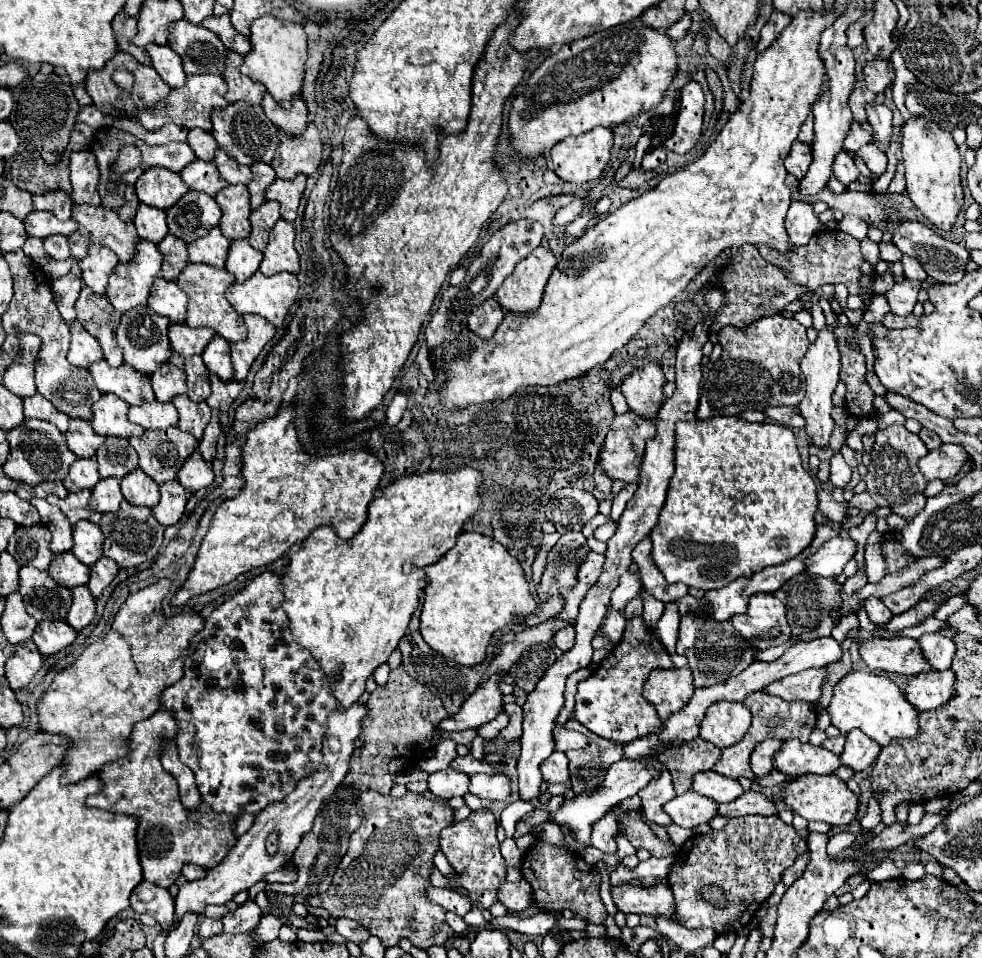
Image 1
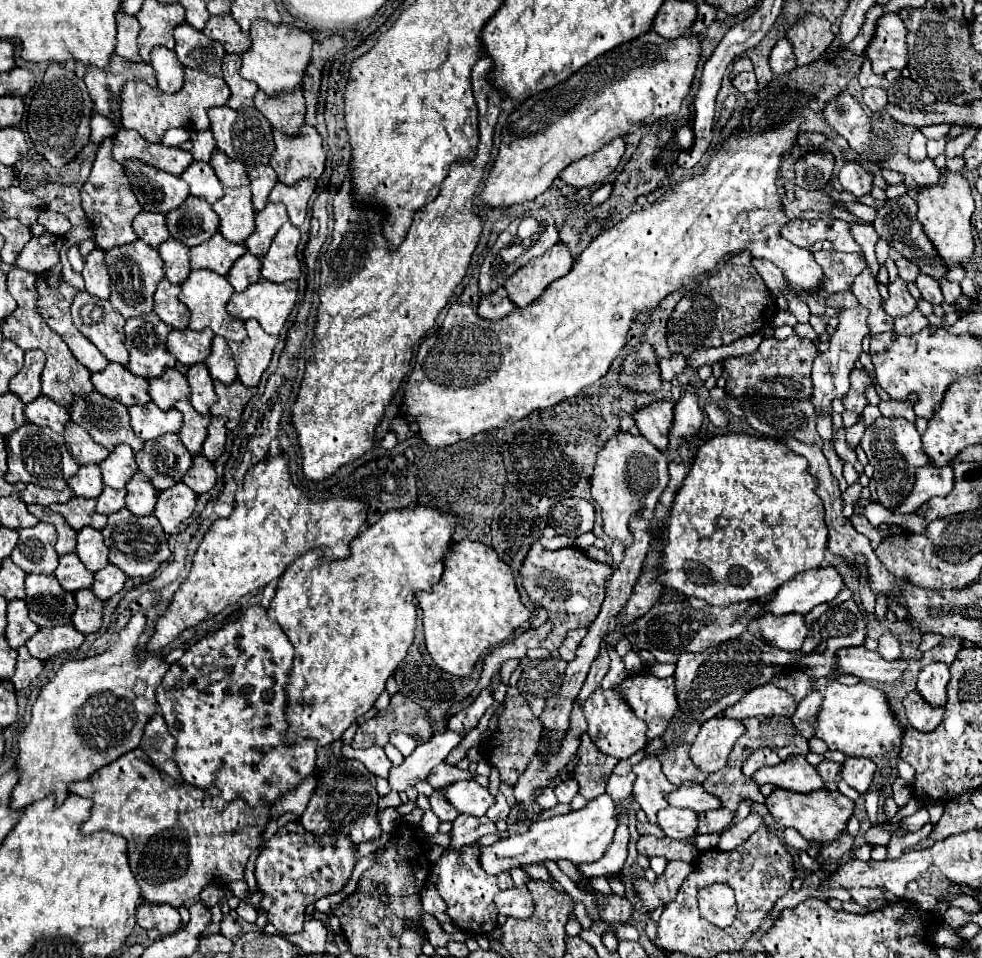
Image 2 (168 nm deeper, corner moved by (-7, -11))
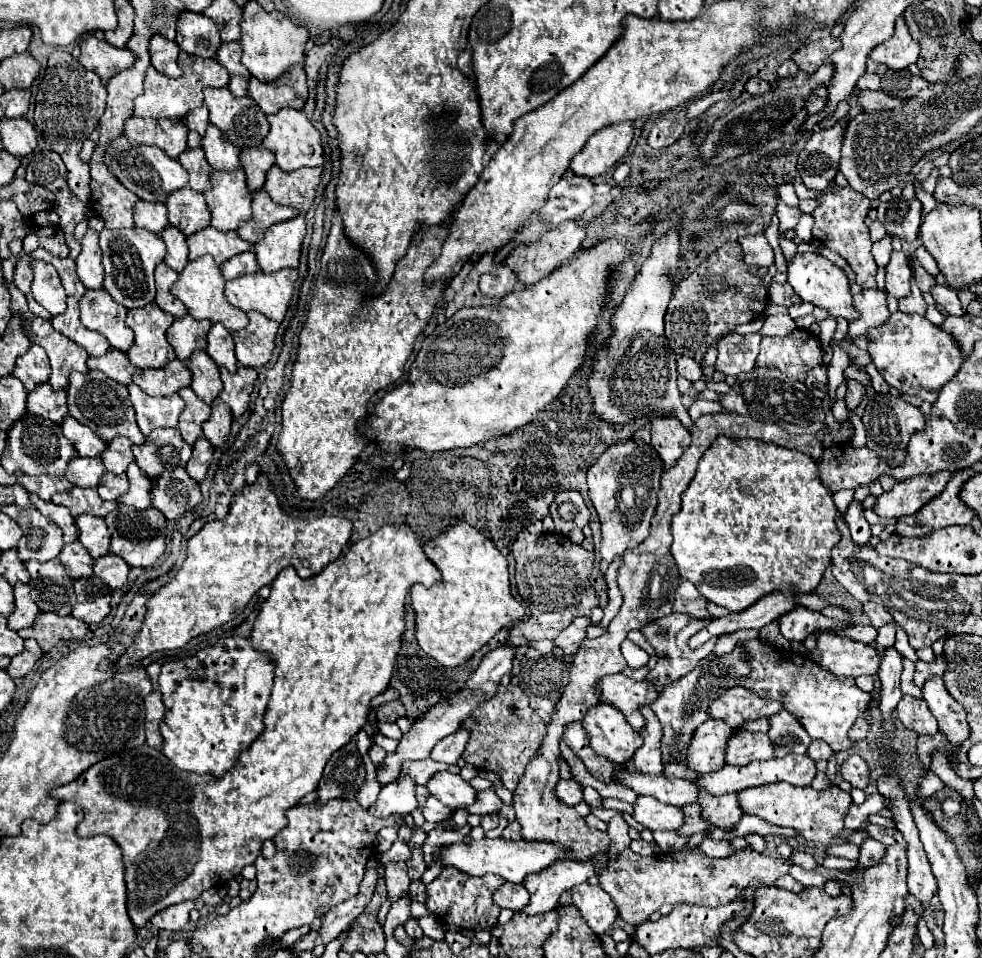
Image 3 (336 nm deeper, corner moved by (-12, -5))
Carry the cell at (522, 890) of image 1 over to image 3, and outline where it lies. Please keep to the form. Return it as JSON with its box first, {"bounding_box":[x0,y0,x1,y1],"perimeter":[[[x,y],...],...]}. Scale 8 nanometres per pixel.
{"bounding_box":[494,883,528,911],"perimeter":[[[504,883],[500,889],[496,889],[494,893],[494,903],[500,909],[510,909],[510,911],[522,911],[524,905],[528,905],[528,891],[524,889],[524,885],[516,885],[516,883]]]}

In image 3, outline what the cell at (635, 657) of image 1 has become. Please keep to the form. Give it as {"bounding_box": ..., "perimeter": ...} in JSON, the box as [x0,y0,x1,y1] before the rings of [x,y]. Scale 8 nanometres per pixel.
{"bounding_box":[582,703,642,763],"perimeter":[[[598,703],[596,707],[588,709],[582,725],[588,731],[590,747],[614,763],[630,761],[634,751],[642,745],[640,731],[632,729],[624,713],[620,713],[620,709],[614,705]]]}

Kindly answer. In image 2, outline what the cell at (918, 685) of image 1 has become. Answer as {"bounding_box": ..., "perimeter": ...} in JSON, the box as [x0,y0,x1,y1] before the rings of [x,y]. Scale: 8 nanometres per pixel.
{"bounding_box":[903,691,943,733],"perimeter":[[[911,691],[903,699],[903,707],[905,707],[905,717],[909,725],[923,733],[933,731],[943,719],[943,709],[933,709],[929,703],[923,701],[923,697],[917,691]]]}

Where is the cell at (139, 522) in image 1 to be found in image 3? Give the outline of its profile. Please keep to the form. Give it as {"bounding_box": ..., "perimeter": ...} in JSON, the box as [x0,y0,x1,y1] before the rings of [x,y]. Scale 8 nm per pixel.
{"bounding_box":[104,503,166,567],"perimeter":[[[120,503],[118,509],[108,513],[108,517],[104,517],[104,519],[106,519],[106,525],[112,535],[110,553],[122,557],[130,567],[152,567],[158,561],[158,557],[164,555],[164,551],[166,551],[166,517],[160,515],[156,507],[140,511],[140,509]]]}

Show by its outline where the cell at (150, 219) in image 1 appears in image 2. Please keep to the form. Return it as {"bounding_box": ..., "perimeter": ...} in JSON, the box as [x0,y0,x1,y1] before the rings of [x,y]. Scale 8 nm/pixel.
{"bounding_box":[133,211,169,247],"perimeter":[[[141,211],[133,219],[133,229],[141,241],[145,241],[149,247],[159,247],[163,241],[169,239],[167,223],[163,213],[147,213]]]}

